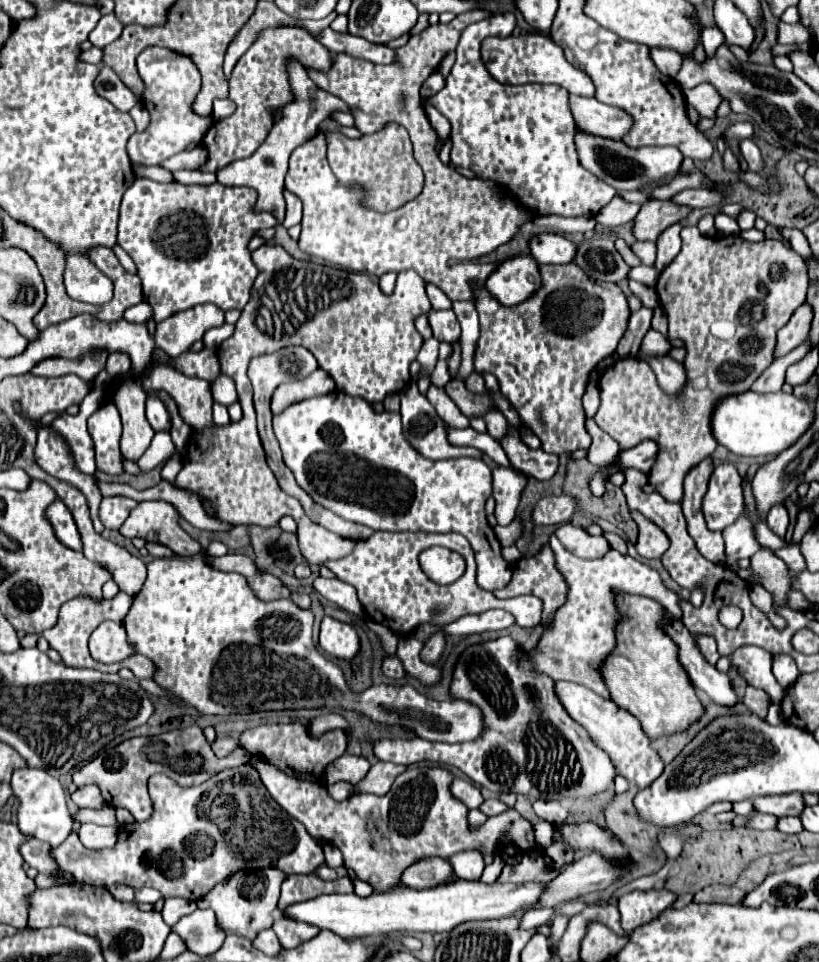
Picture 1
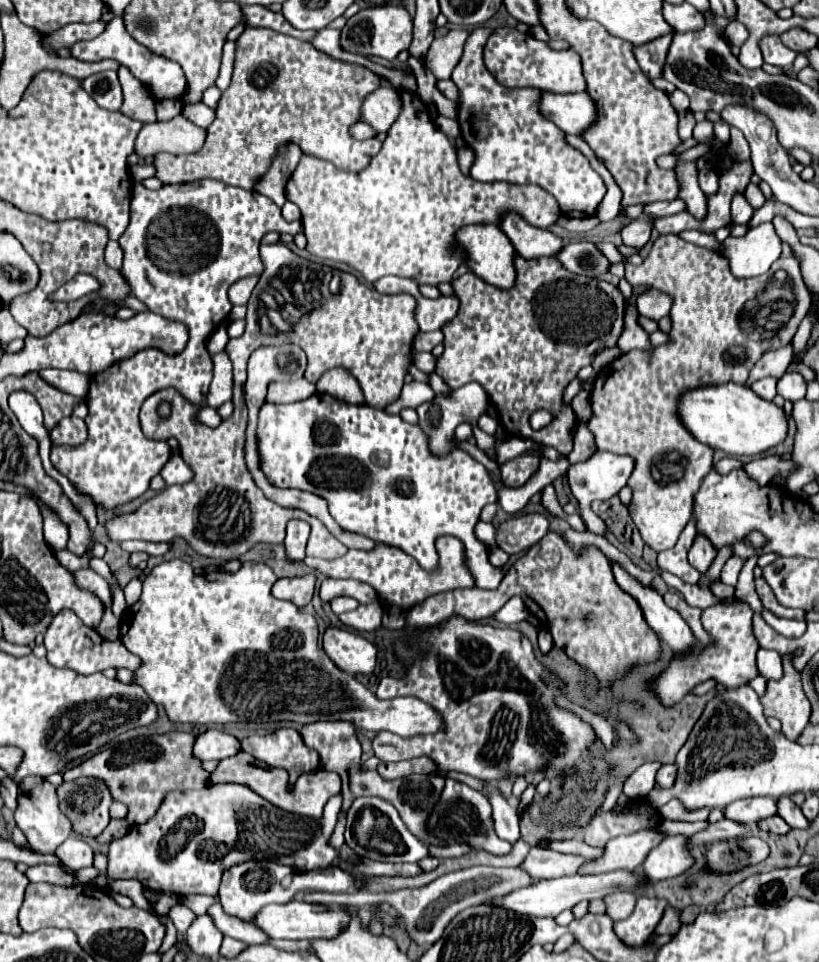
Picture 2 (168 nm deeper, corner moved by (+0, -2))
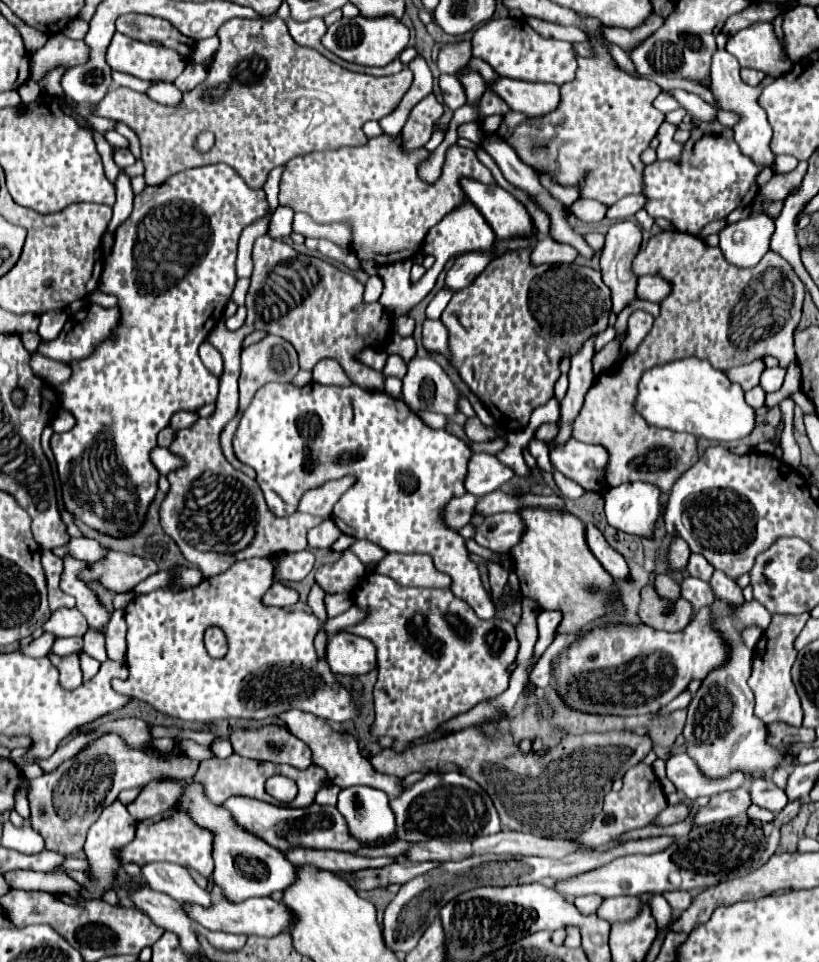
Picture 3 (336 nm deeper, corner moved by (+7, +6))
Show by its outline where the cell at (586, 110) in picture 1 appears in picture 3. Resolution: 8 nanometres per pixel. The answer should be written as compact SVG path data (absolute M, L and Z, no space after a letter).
M498 76L490 88L510 106L510 110L528 116L544 116L548 110L554 110L560 94L560 88L552 84L520 82L504 76Z

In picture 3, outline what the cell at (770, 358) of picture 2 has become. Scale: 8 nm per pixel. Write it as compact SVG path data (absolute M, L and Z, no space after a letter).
M756 360L756 362L744 364L744 366L736 366L736 368L728 370L726 376L728 376L730 382L740 384L742 390L748 392L748 390L752 390L758 384L762 372L764 372L764 362L762 360Z

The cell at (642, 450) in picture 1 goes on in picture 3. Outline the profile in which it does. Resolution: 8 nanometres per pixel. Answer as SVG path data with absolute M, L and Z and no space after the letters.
M570 438L568 442L550 448L550 460L558 472L562 472L566 478L578 482L586 492L594 492L598 488L604 488L604 462L608 462L602 446L582 444Z

